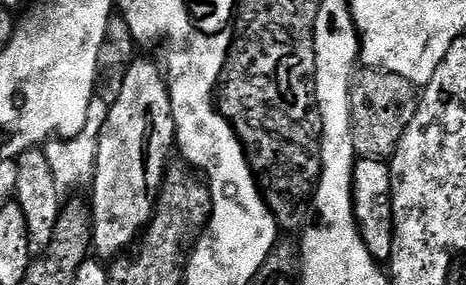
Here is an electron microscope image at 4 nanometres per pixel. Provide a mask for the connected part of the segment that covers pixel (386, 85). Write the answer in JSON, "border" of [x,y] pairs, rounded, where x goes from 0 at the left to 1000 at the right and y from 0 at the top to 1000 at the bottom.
{"border":[[[781,246],[760,260],[758,291],[749,305],[758,526],[777,558],[833,561],[848,537],[873,439],[882,439],[882,411],[891,411],[899,312],[873,284],[873,270],[828,249]]]}

